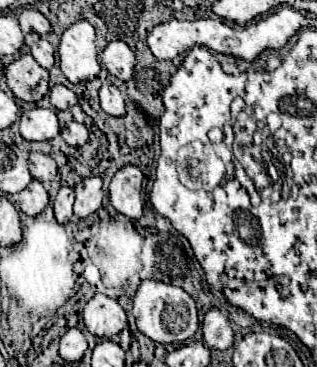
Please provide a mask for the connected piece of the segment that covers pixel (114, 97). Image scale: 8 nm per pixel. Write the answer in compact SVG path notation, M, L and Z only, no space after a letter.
M104 83L100 87L100 105L108 115L114 115L114 117L124 115L124 95L122 95L122 91L116 85Z

